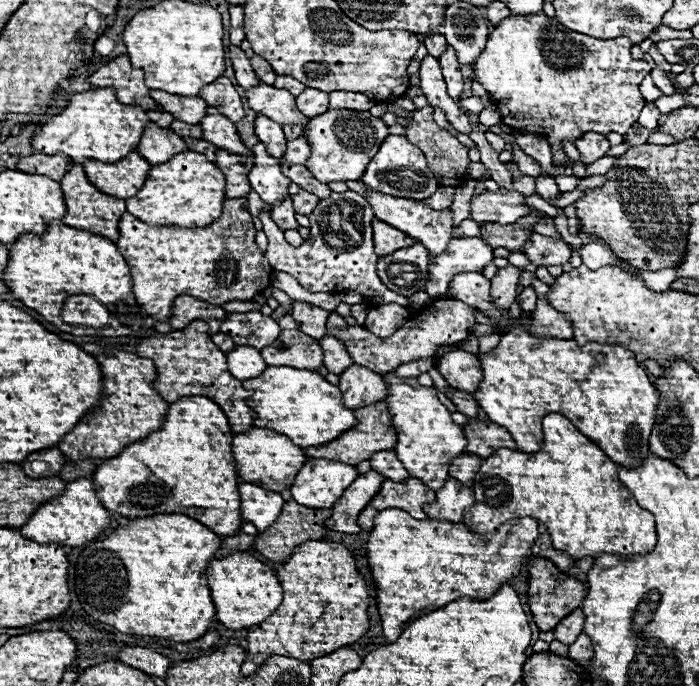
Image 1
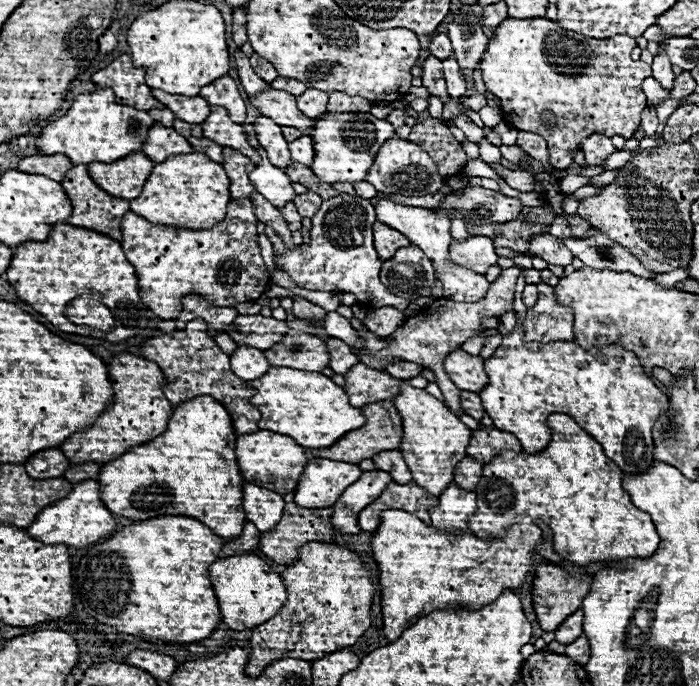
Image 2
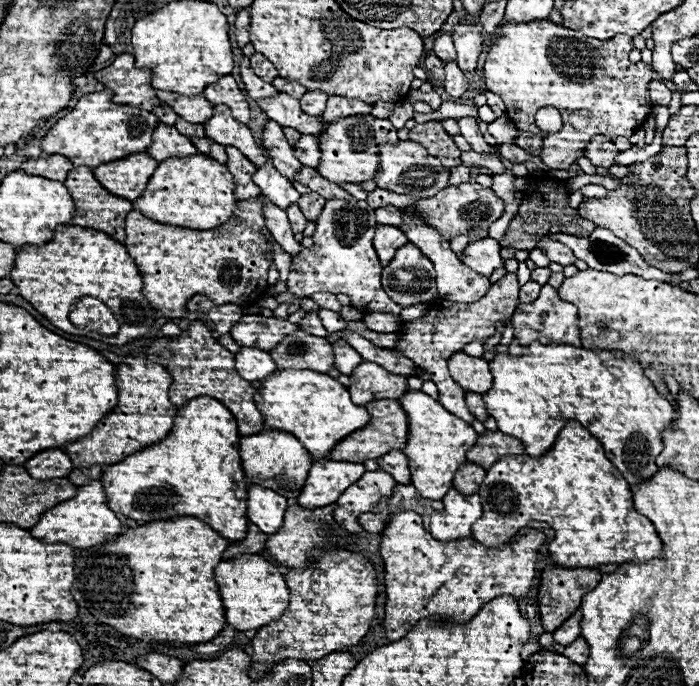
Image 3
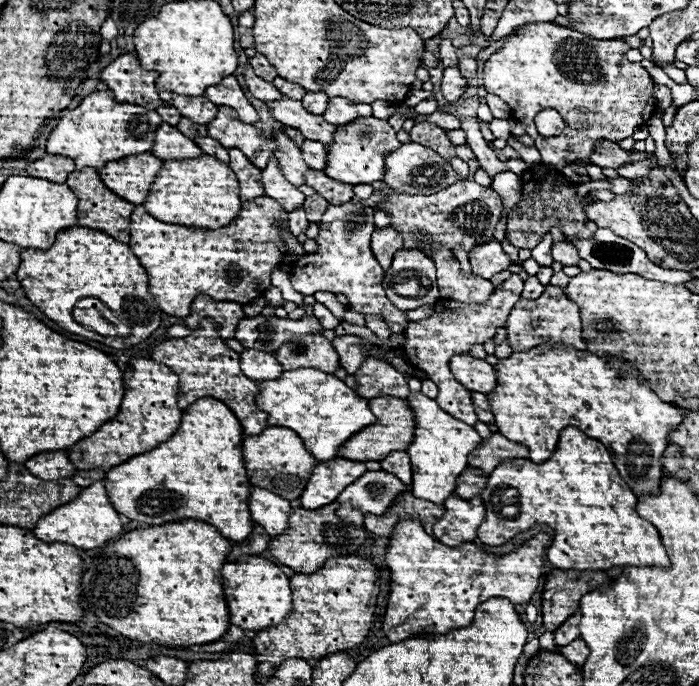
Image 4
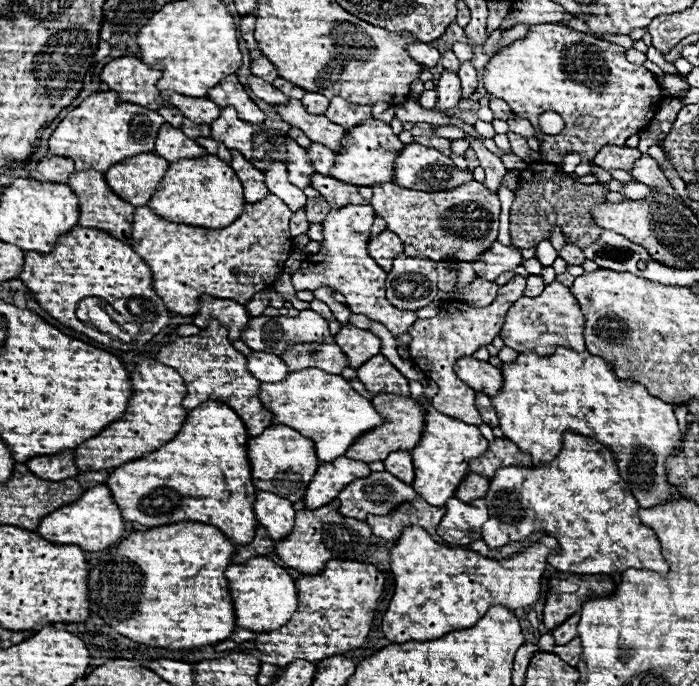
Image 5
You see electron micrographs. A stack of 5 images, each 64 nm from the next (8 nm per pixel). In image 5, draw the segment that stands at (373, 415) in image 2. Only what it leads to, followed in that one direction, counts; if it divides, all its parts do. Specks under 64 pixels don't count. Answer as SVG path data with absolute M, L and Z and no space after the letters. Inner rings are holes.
M378 394L374 396L372 404L376 406L376 410L380 410L380 414L384 414L386 422L374 430L370 430L368 434L362 434L352 448L346 452L348 458L352 460L362 460L366 464L370 462L378 462L384 460L390 452L396 450L412 450L424 432L424 422L426 422L426 410L420 404L420 400L412 398L412 396L396 396L396 394Z

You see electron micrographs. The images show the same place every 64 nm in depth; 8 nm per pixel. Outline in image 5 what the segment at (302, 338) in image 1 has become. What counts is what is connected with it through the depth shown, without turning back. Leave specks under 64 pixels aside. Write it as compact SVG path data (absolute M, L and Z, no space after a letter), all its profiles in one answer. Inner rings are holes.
M308 342L300 346L290 346L282 354L284 362L288 362L290 370L304 370L304 368L320 368L324 372L340 374L348 368L348 358L334 342Z

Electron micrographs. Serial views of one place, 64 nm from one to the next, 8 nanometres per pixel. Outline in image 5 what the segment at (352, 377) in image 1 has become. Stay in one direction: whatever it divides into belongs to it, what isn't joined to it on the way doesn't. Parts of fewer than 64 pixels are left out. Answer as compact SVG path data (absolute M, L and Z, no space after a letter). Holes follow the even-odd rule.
M382 354L372 356L358 368L358 380L372 394L380 394L384 390L388 390L388 394L400 394L400 396L410 394L408 380Z

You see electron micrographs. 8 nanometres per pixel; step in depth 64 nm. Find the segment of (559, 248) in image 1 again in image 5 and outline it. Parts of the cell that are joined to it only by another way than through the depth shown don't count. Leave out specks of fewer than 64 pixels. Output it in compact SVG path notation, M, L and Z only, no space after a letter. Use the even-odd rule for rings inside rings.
M564 246L564 248L558 252L558 256L564 258L568 264L576 264L576 266L580 266L580 264L586 260L584 254L582 254L582 250L580 250L578 246Z

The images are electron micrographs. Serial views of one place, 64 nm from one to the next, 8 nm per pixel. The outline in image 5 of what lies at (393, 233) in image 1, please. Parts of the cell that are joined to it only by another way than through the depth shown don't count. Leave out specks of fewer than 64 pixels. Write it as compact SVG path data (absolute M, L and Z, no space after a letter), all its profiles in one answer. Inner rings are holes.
M386 230L378 234L374 240L368 242L368 254L376 260L378 266L382 266L386 272L392 270L392 260L402 252L402 242L396 238L396 234L388 234Z

